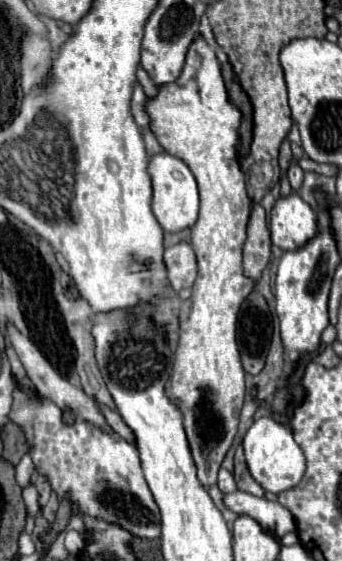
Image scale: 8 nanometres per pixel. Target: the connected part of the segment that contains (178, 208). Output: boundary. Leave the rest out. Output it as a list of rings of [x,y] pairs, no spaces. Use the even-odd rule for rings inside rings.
[[[161,152],[151,158],[149,162],[149,174],[153,182],[153,200],[151,200],[151,210],[159,222],[159,226],[165,232],[179,232],[185,228],[191,228],[197,220],[199,212],[199,192],[197,192],[197,182],[187,168],[187,164],[167,152]]]

